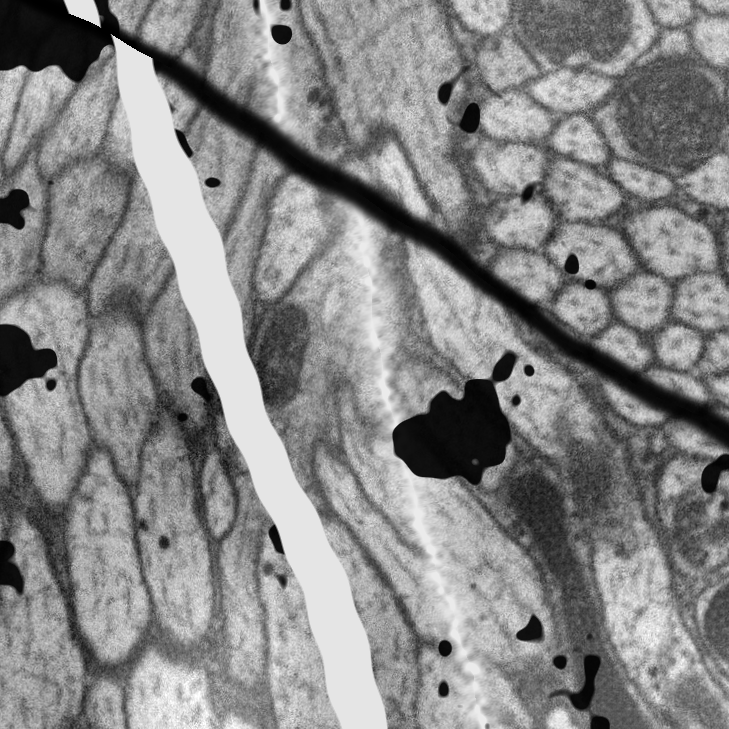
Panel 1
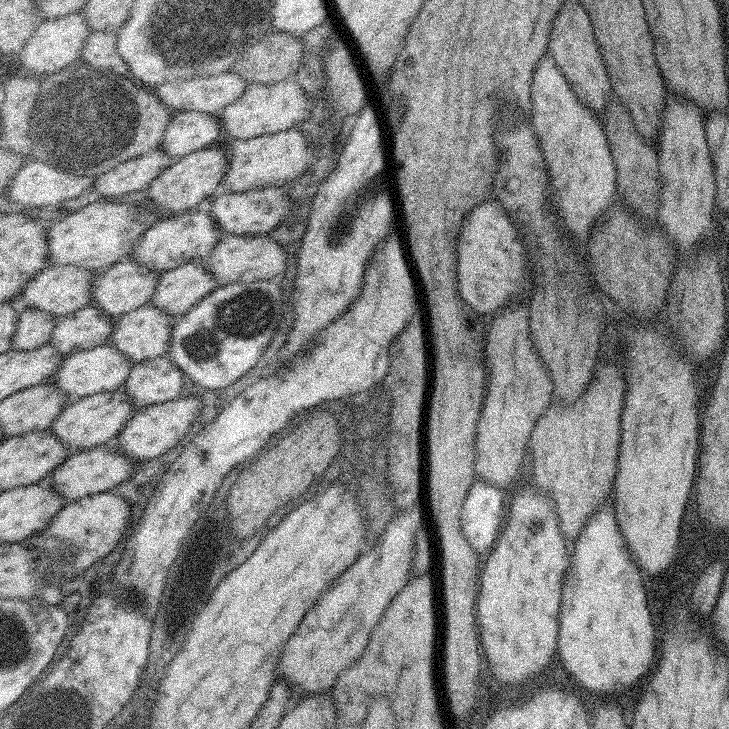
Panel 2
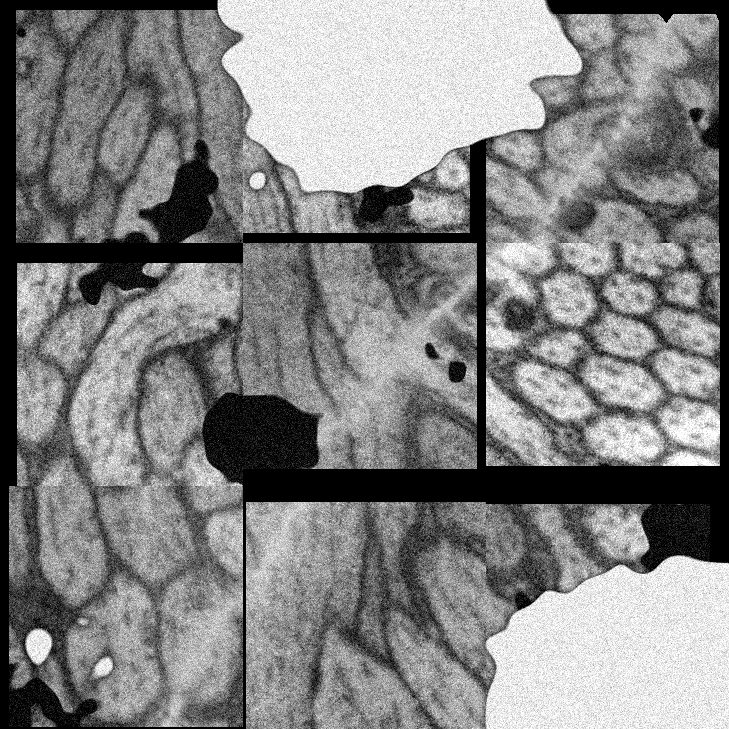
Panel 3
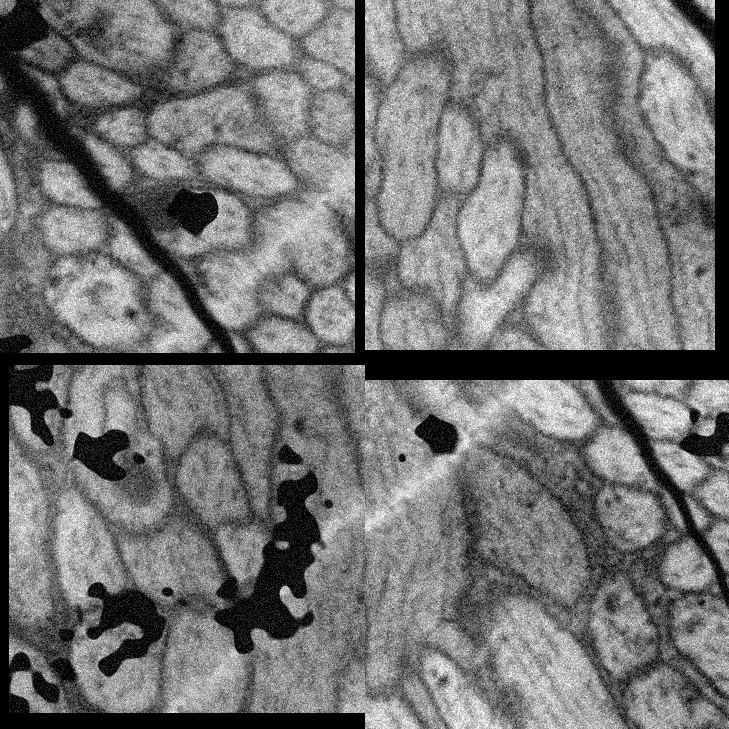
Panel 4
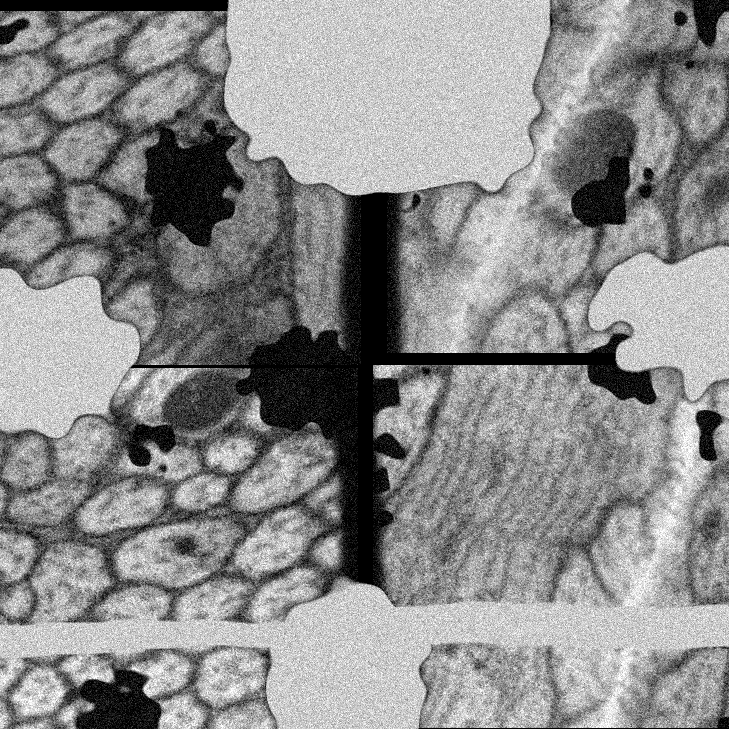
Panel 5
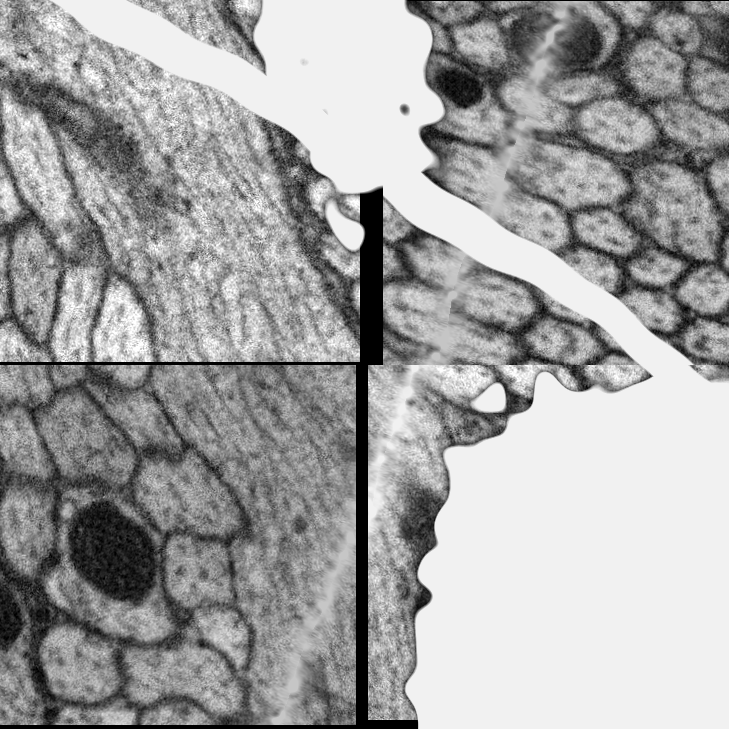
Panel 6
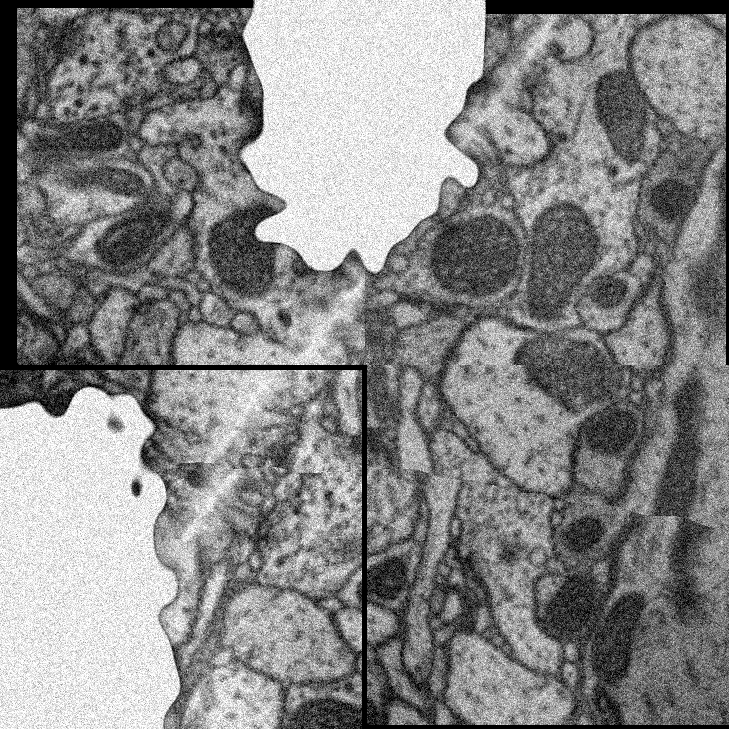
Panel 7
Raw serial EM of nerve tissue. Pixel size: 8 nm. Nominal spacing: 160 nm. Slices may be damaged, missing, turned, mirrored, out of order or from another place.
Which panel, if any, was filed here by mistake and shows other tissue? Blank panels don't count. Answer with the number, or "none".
7

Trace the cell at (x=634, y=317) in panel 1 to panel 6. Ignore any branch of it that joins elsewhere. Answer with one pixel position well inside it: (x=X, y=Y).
(x=542, y=225)

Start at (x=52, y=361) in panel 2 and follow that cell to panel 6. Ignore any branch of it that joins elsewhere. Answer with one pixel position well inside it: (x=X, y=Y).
(x=655, y=311)

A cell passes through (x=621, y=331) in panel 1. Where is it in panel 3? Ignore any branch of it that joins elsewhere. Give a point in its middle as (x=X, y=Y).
(x=569, y=300)

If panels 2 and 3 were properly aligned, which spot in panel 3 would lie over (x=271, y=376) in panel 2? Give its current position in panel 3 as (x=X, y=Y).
(x=462, y=352)

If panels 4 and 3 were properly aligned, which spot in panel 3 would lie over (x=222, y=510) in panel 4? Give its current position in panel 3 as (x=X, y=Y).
(x=216, y=530)

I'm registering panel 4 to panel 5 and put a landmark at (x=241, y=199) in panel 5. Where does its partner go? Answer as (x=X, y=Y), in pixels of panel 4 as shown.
(x=531, y=548)

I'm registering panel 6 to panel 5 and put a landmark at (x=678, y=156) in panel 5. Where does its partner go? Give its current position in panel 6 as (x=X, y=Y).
(x=31, y=539)

